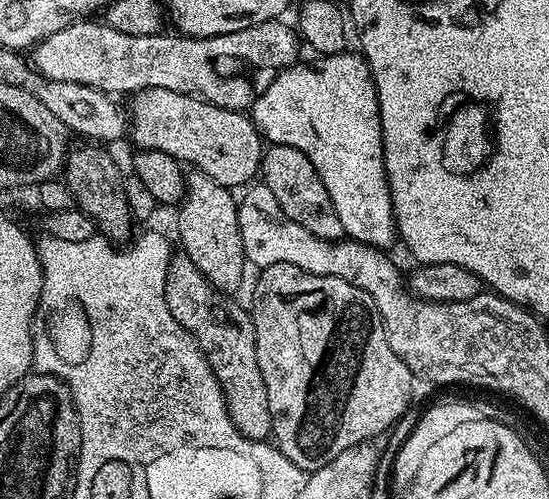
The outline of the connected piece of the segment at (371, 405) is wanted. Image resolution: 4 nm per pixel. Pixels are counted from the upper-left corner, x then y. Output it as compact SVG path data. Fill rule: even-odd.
M273 264L264 268L257 279L257 288L253 291L253 323L251 330L253 333L253 344L257 350L257 360L259 361L259 373L263 373L263 385L267 385L267 399L273 418L272 438L275 446L282 454L286 455L295 466L312 473L335 460L344 450L351 449L361 443L368 443L376 440L376 435L384 436L393 422L411 406L409 399L413 395L413 383L415 376L406 363L404 363L391 349L387 341L387 333L383 329L381 315L377 312L377 306L372 297L361 287L356 287L354 283L349 283L346 279L340 279L334 275L316 275L305 272L301 268L296 268L291 264Z

